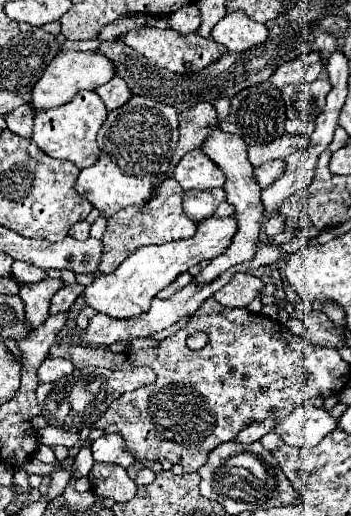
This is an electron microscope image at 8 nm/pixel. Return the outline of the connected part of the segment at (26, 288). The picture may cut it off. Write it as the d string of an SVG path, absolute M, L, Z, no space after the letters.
M42 279L34 285L20 285L20 297L26 305L26 327L28 331L34 331L38 325L42 325L48 317L48 307L52 295L62 287L60 279Z

